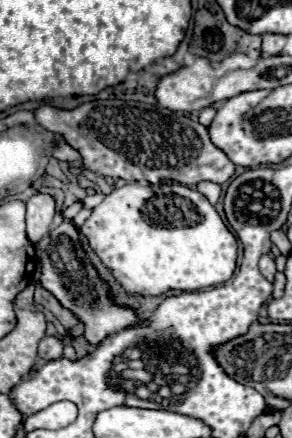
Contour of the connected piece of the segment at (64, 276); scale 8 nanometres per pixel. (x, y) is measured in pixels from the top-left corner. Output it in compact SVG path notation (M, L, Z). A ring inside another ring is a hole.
M70 221L60 223L44 239L38 241L38 261L40 269L34 273L34 281L42 283L44 289L48 289L66 309L84 321L84 337L88 343L96 345L106 335L124 329L132 321L138 321L130 309L122 309L108 299L108 287L104 281L100 281L96 269L86 263L86 255L80 245L80 233L72 227Z

